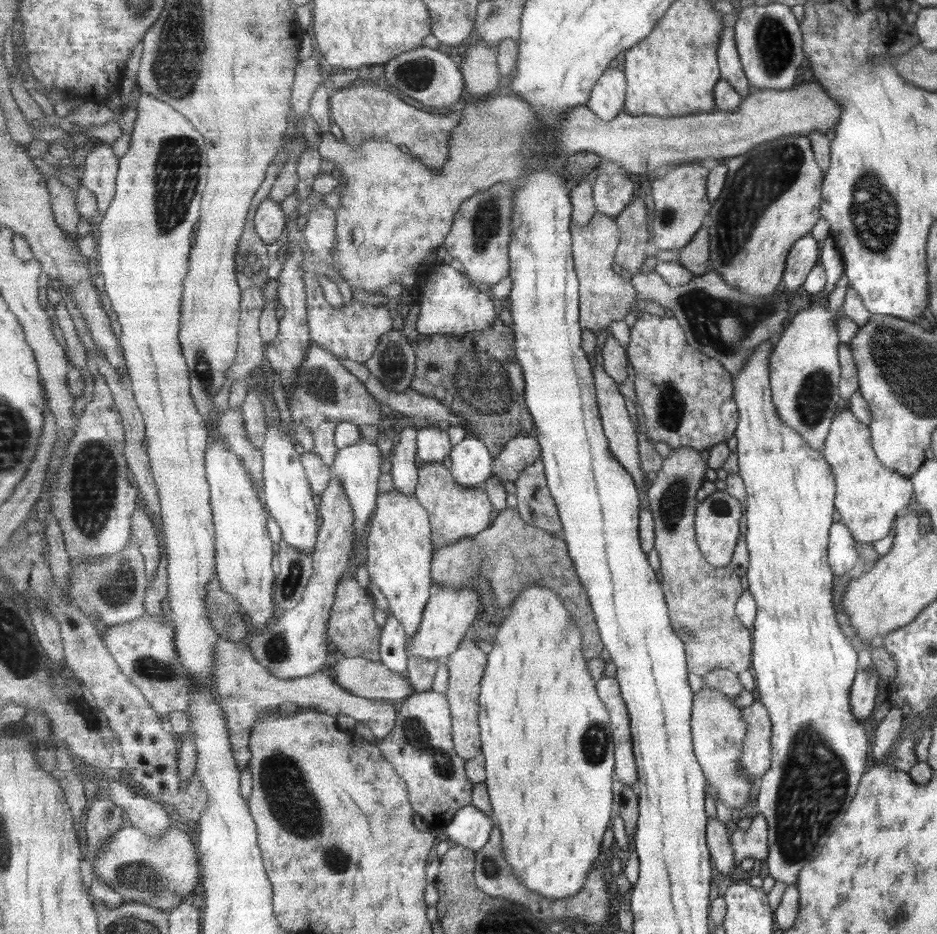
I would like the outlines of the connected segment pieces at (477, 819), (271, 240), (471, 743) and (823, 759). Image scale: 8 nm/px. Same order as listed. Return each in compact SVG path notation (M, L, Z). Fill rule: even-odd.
M472 804L457 811L453 820L444 827L444 834L457 845L479 853L488 845L492 831L497 827L497 819Z
M270 198L258 206L254 222L257 234L260 234L265 244L275 244L285 232L285 214L281 205Z
M471 632L456 652L445 660L450 670L450 681L446 695L452 710L452 735L456 743L457 754L466 761L482 754L480 694L482 680L488 665L488 654L480 650L475 641L477 639Z
M761 341L753 350L749 358L743 364L743 370L735 376L731 375L733 385L733 400L737 404L737 429L736 461L738 464L737 475L740 476L745 492L745 542L748 550L748 565L745 578L747 590L752 594L756 604L756 613L752 625L752 675L756 684L755 697L766 708L770 720L770 765L759 780L759 791L755 798L757 810L764 816L767 827L767 857L763 862L764 874L786 884L795 884L799 870L813 859L825 844L827 836L833 833L833 829L839 822L839 816L843 814L845 806L851 802L856 786L860 782L861 775L865 772L865 750L867 750L867 736L863 729L862 721L852 715L849 706L849 689L854 679L854 673L858 669L856 663L857 648L853 646L851 639L847 639L839 629L835 621L833 603L831 603L831 582L833 573L827 564L826 546L828 543L828 530L832 525L834 510L835 484L829 465L825 462L820 452L813 450L799 436L795 430L785 428L775 410L769 390L767 376L767 358L771 353L771 343Z

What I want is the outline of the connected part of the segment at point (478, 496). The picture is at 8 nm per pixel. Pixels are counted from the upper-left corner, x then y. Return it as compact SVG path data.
M424 463L420 468L416 498L430 514L432 542L436 548L452 545L463 537L475 536L492 524L494 507L484 487L463 486L452 476L452 470L442 463Z

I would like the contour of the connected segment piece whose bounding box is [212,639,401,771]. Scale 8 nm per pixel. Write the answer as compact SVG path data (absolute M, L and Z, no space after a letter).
M221 639L216 644L216 665L214 666L214 683L212 692L216 703L224 710L231 734L233 754L240 766L245 770L252 760L252 728L263 717L275 711L283 702L294 702L300 709L315 708L319 712L333 715L346 714L356 721L367 724L377 742L381 742L397 724L399 707L393 701L377 701L363 698L339 686L335 678L322 671L311 676L298 679L277 678L272 671L257 662L256 655L248 642L235 643Z

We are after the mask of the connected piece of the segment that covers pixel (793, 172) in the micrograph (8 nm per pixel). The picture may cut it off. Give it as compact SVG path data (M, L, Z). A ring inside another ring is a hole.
M789 135L782 136L774 139L773 141L763 142L760 145L756 145L742 155L736 157L729 157L719 160L727 167L727 176L724 180L719 196L716 198L715 205L709 210L707 220L707 230L709 231L709 262L712 262L713 271L715 271L725 284L732 286L739 292L750 294L754 297L766 297L771 296L771 293L777 291L777 284L781 282L782 272L784 269L784 260L786 259L788 250L791 245L801 237L804 237L808 232L816 225L819 216L819 201L820 188L822 183L821 169L818 168L811 148L809 148L809 142L807 142L806 136Z

